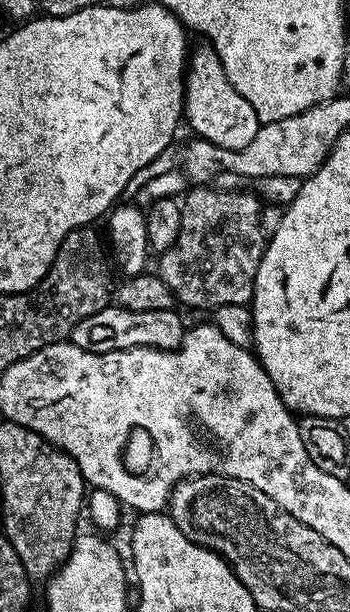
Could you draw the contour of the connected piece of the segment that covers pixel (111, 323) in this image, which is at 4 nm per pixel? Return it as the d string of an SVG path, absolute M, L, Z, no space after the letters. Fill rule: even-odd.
M115 305L103 307L98 313L78 321L74 325L70 341L86 353L114 353L129 351L135 347L153 347L159 351L175 351L184 339L186 323L180 320L179 310L155 311L154 313L134 313L134 309L122 309Z

